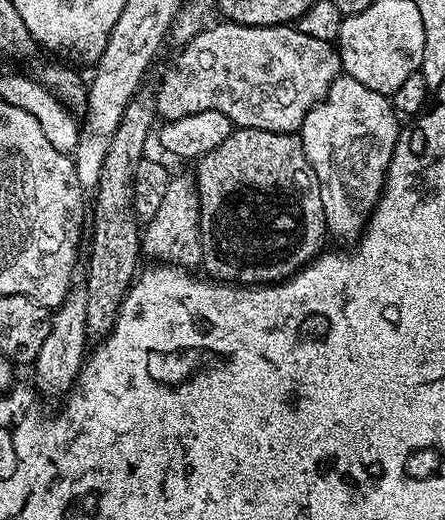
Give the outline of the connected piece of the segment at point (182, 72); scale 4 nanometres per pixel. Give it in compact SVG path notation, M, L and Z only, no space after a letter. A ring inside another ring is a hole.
M229 21L215 22L198 35L191 37L175 57L174 64L162 75L158 92L152 96L155 112L163 120L188 117L201 111L224 113L235 128L251 127L265 131L297 132L304 117L328 93L339 75L343 74L342 62L334 43L319 41L300 33L297 26L249 27Z

